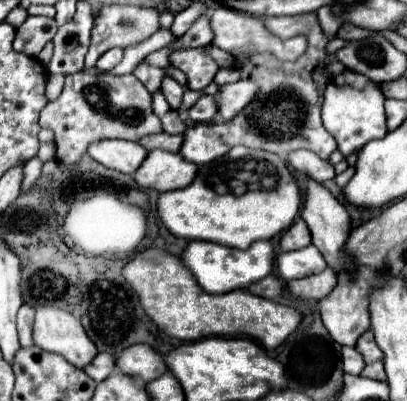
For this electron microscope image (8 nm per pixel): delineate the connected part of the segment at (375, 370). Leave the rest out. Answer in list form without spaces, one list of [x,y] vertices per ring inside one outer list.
[[[372,362],[372,364],[366,364],[366,368],[360,372],[360,376],[364,376],[364,378],[372,378],[372,380],[386,380],[384,364],[382,364],[382,362]]]

